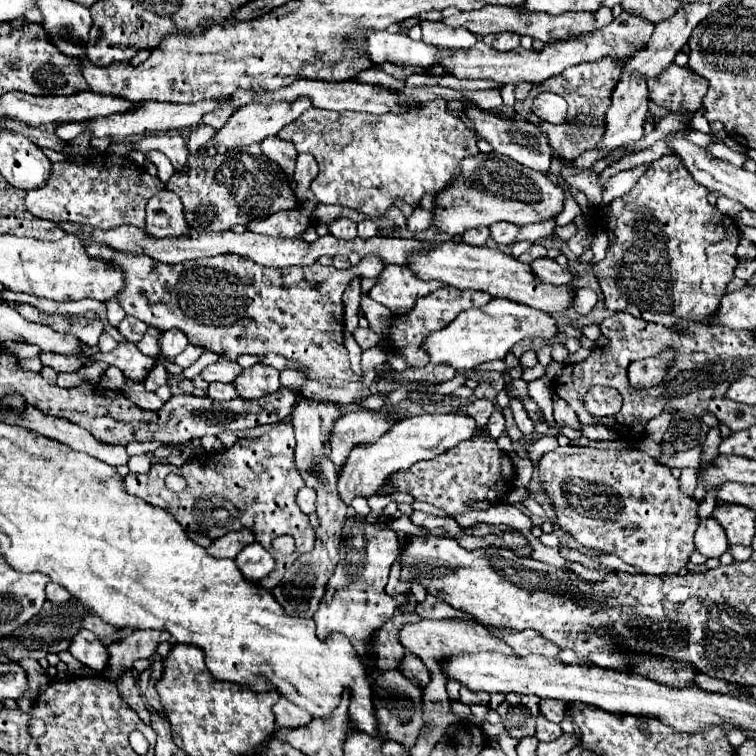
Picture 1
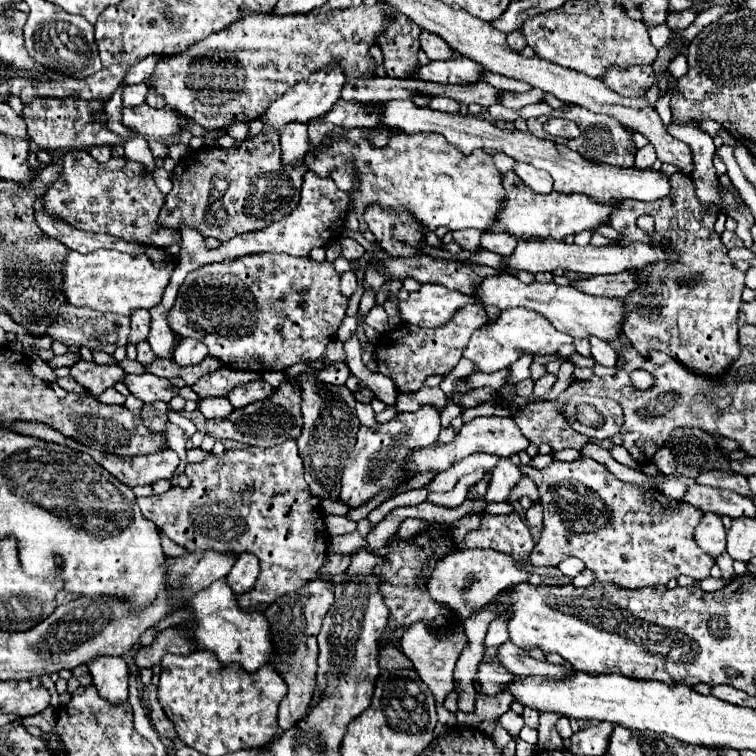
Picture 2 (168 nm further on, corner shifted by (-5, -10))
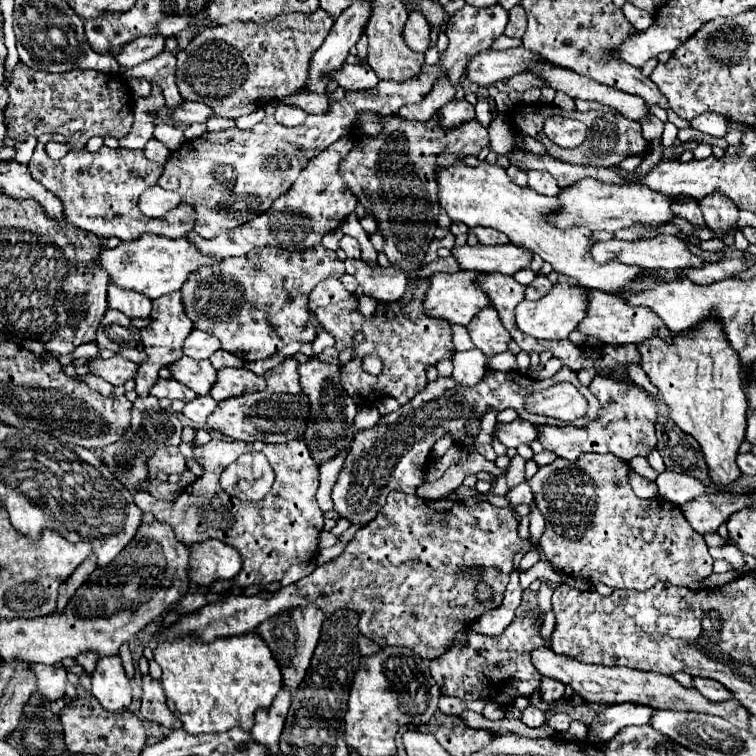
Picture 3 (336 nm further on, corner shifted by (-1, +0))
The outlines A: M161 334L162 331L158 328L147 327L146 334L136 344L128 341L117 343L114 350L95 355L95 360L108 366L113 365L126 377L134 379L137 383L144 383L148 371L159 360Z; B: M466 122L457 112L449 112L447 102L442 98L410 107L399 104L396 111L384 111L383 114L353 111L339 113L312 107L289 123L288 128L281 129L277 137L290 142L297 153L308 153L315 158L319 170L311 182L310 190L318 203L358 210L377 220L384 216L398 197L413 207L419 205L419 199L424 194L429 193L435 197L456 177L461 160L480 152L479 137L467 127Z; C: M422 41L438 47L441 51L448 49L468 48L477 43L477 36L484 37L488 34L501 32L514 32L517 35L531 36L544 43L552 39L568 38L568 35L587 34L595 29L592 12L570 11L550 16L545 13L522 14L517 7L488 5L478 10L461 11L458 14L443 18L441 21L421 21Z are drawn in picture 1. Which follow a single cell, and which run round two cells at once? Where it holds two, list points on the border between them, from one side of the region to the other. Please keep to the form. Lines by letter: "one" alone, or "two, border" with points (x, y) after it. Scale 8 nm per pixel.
A: two, border (136, 344), (141, 351), (157, 359)
B: one
C: two, border (440, 21), (449, 26), (466, 27), (476, 34)

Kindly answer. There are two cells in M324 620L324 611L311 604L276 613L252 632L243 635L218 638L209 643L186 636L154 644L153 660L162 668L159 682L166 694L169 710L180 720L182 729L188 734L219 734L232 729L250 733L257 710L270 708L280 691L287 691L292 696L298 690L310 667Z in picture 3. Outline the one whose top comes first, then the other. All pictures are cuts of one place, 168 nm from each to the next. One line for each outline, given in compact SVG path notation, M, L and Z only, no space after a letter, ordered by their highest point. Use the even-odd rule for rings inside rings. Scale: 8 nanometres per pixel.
M311 604L276 613L253 630L255 633L259 633L260 638L266 642L277 666L280 667L283 677L281 691L287 691L292 696L298 690L298 686L300 686L310 667L314 649L316 649L321 636L324 620L324 611L319 606Z
M254 631L209 643L186 636L153 647L153 660L162 668L159 682L168 708L188 734L219 734L232 729L250 733L256 711L270 708L282 689L280 667Z

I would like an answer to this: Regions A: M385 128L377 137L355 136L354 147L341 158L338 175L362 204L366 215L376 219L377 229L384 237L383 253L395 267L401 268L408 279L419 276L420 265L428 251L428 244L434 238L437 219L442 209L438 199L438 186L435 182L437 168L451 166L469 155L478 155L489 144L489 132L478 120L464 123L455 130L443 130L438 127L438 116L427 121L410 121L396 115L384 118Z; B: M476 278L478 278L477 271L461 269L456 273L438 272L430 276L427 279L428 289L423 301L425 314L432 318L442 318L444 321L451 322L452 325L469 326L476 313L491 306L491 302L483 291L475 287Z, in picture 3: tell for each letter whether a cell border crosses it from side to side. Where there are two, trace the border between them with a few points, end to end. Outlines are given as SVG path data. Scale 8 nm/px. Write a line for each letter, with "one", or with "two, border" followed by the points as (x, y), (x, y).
A: one
B: one

